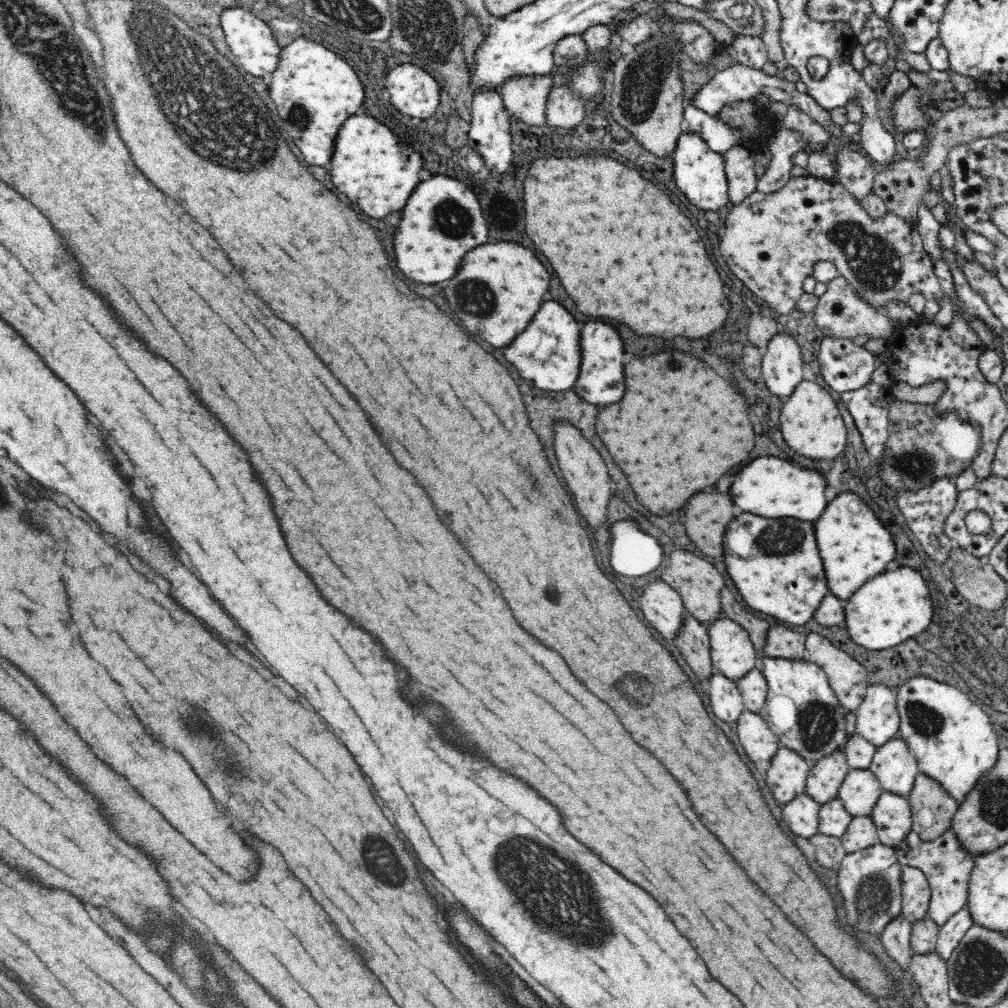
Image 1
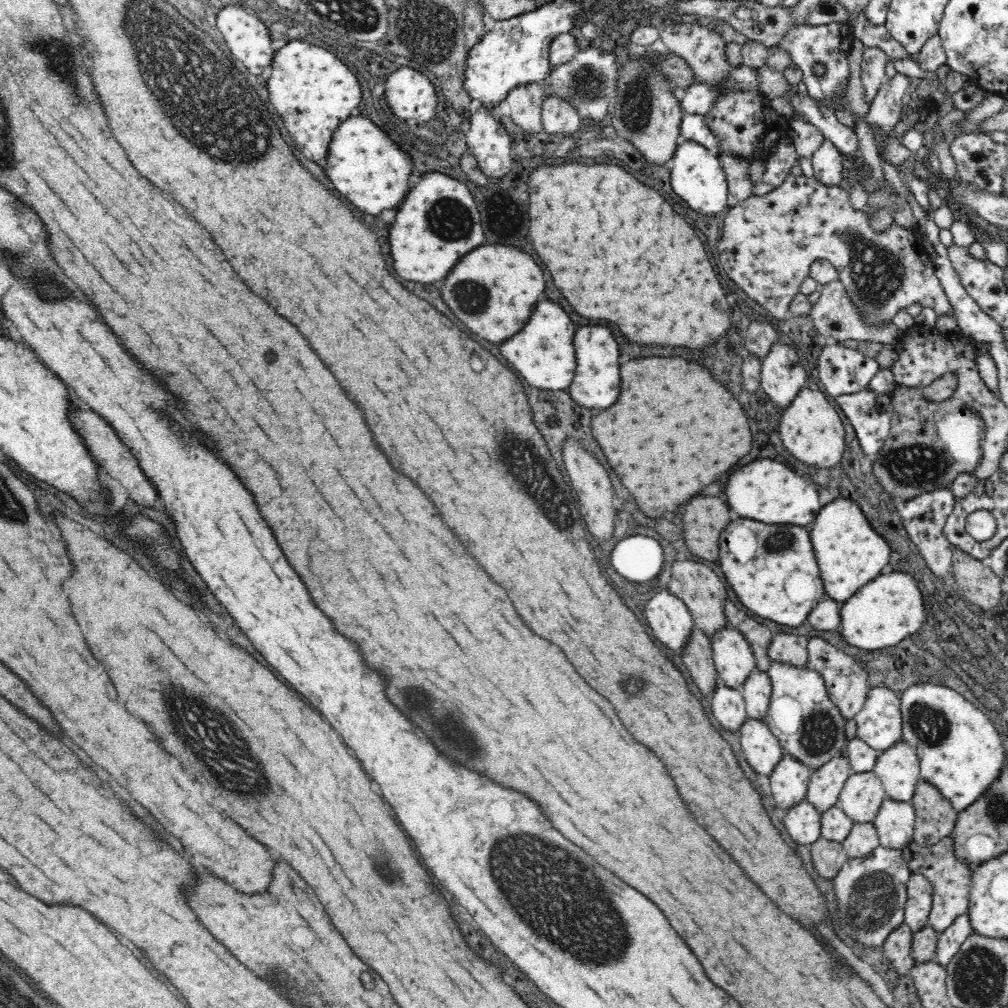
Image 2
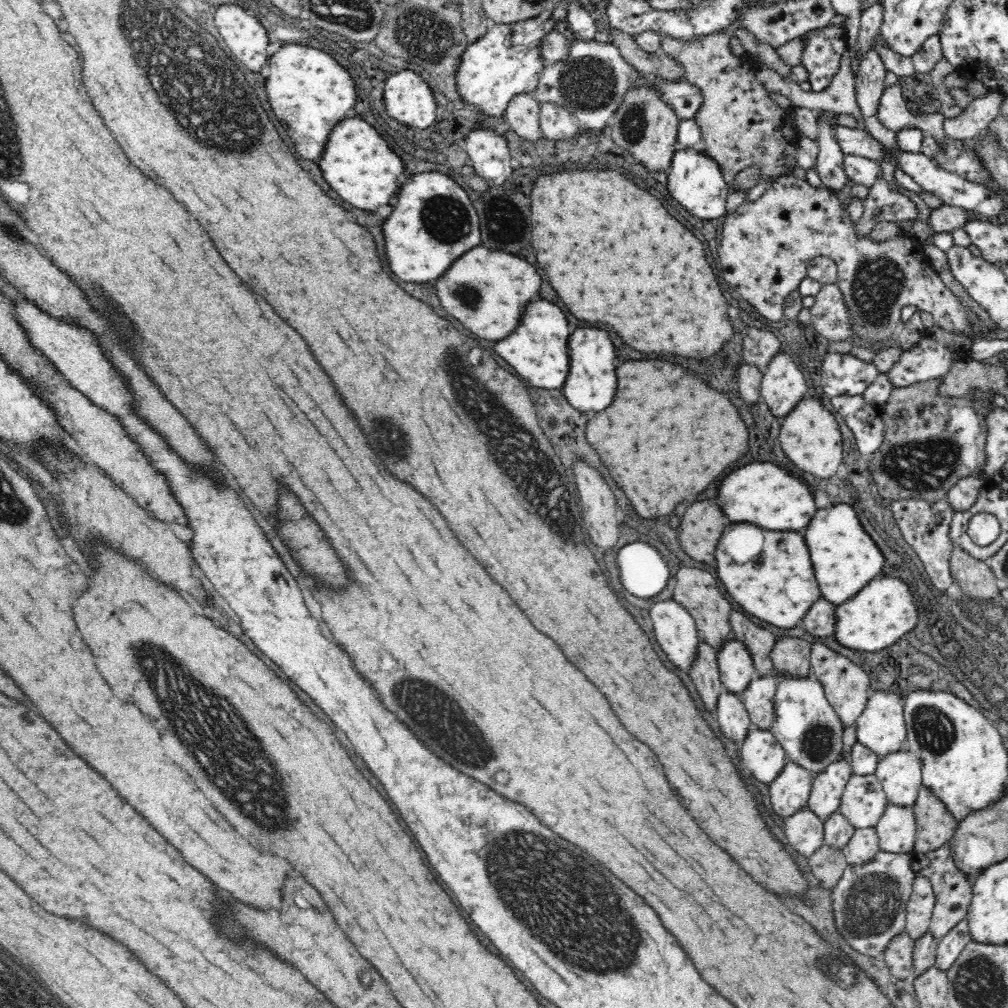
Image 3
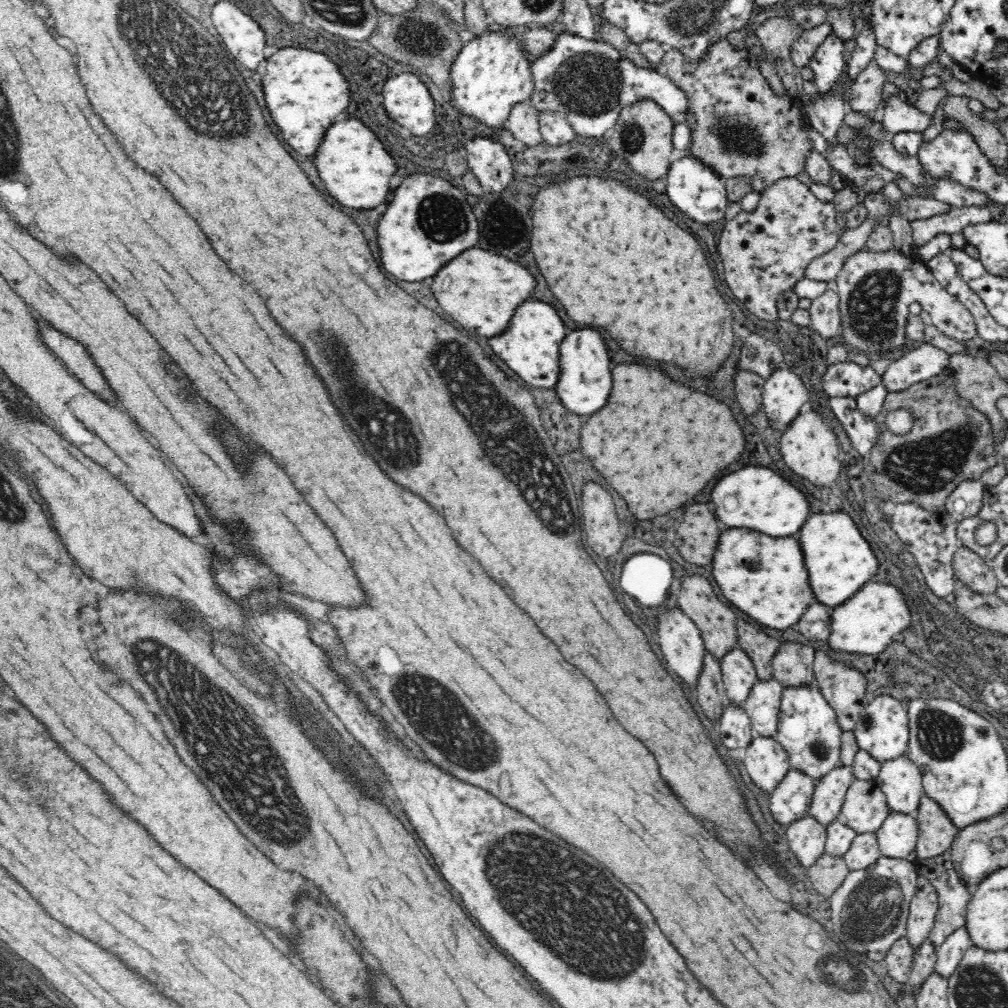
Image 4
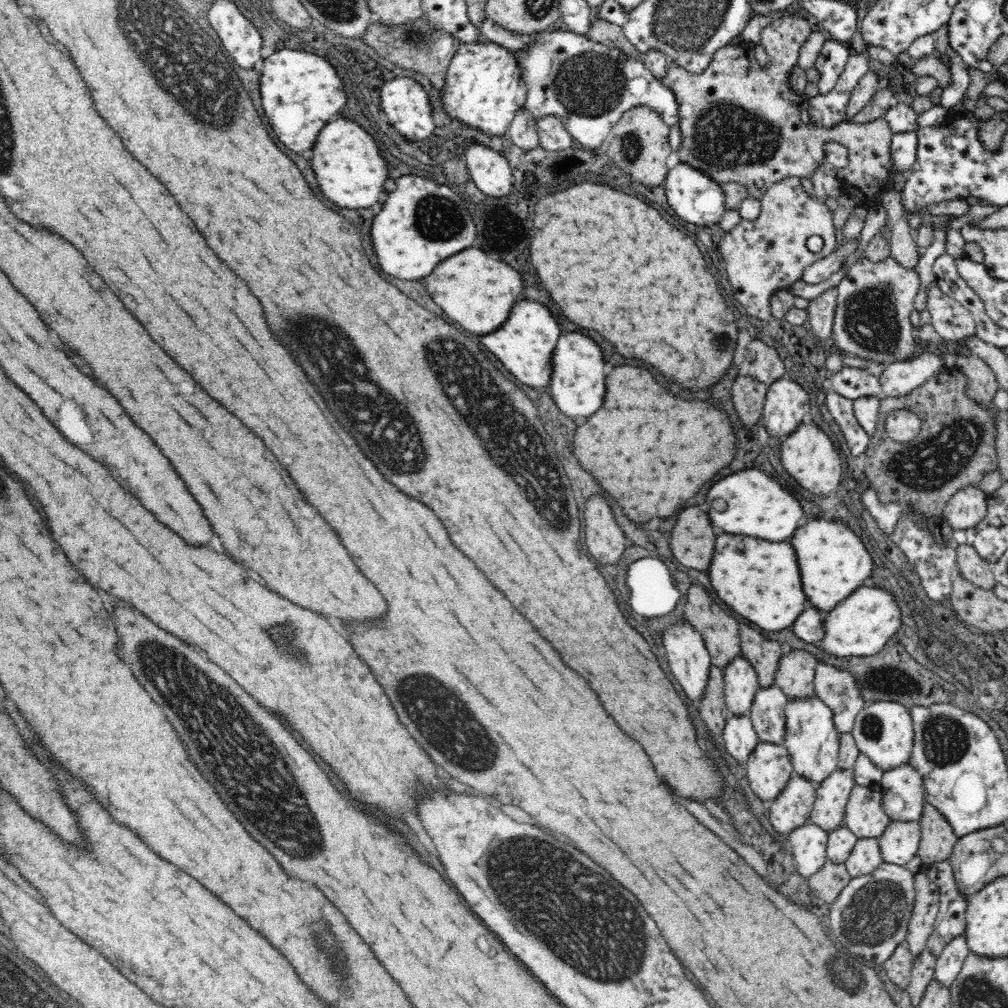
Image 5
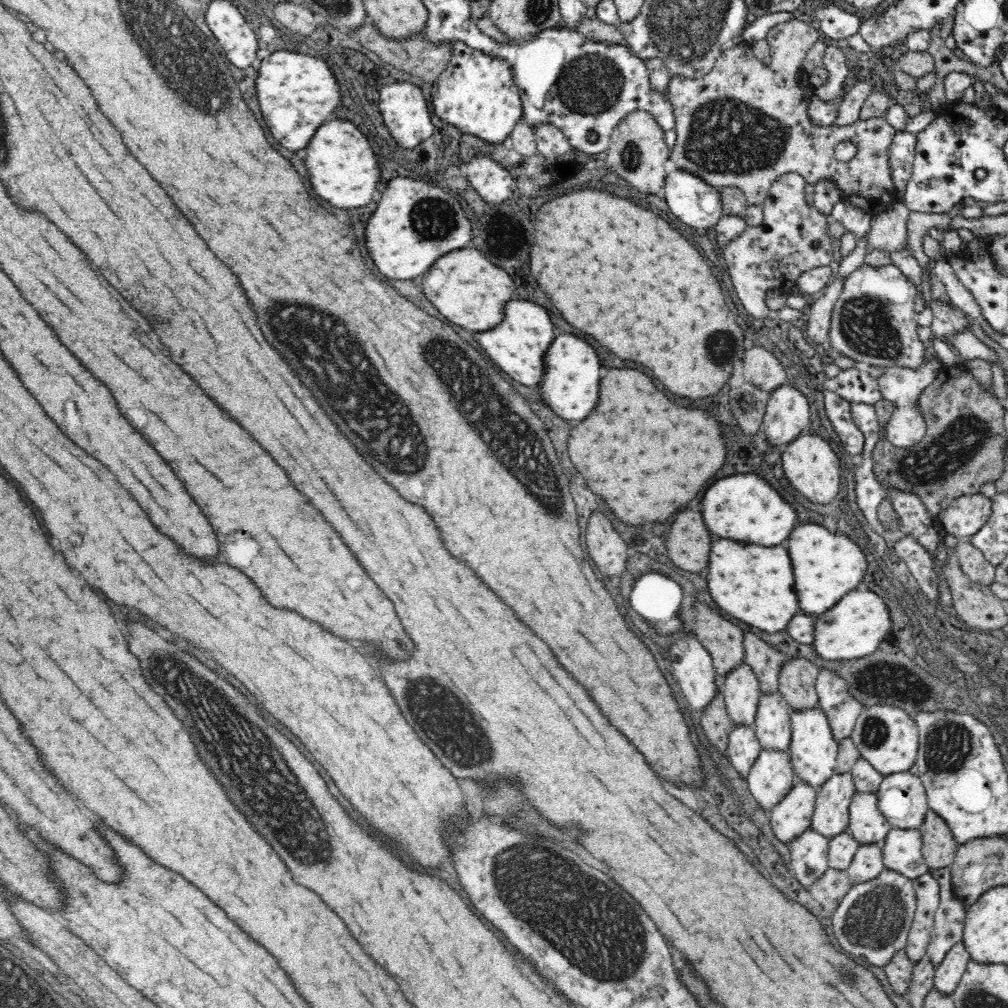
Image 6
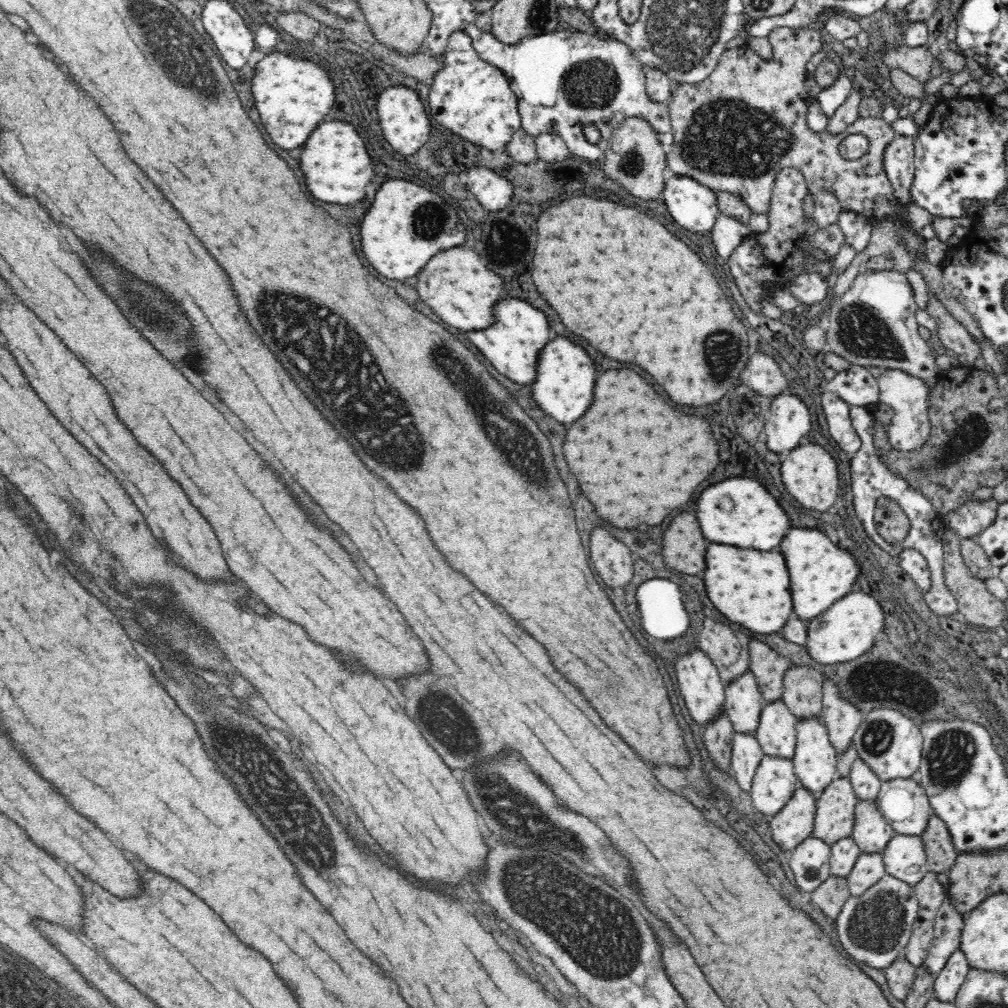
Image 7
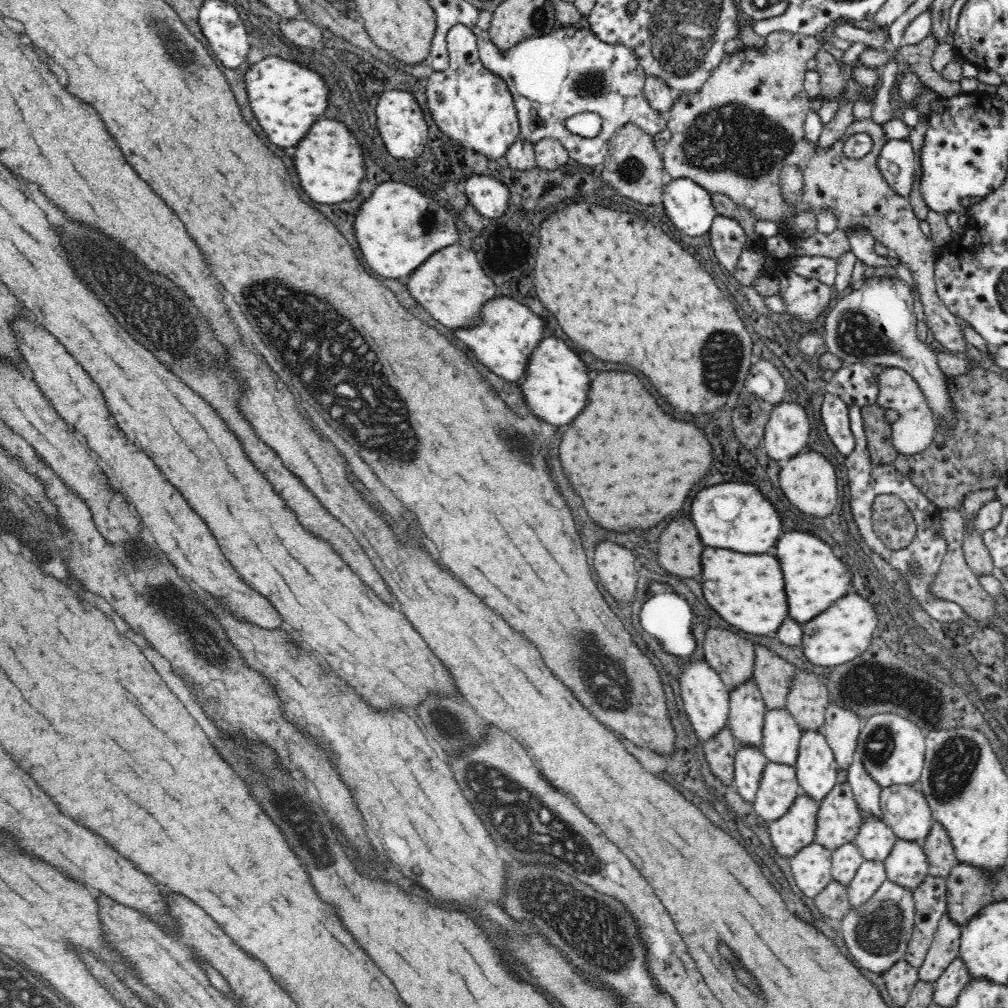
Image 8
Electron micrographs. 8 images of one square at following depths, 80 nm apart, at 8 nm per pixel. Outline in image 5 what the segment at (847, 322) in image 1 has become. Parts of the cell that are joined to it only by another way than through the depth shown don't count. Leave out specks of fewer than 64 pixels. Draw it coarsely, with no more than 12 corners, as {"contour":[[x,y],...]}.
{"contour":[[837,286],[824,290],[807,308],[808,330],[829,338]]}

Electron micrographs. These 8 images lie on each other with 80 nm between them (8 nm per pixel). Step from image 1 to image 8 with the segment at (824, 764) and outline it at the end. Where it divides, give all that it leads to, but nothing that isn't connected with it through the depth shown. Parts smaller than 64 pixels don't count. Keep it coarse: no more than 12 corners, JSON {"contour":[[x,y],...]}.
{"contour":[[850,785],[820,802],[815,842],[854,843],[863,814]]}

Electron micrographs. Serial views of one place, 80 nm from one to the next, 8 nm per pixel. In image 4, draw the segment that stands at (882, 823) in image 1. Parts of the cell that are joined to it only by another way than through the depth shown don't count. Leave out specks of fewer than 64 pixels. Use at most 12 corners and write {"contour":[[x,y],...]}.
{"contour":[[890,812],[875,832],[881,856],[906,860],[919,835],[912,815]]}

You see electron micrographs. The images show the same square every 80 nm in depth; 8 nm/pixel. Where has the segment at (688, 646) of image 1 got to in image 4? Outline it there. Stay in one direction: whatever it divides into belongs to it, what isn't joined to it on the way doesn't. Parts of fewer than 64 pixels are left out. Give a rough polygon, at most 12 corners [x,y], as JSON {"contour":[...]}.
{"contour":[[710,653],[698,679],[698,704],[717,725],[730,703],[721,663]]}

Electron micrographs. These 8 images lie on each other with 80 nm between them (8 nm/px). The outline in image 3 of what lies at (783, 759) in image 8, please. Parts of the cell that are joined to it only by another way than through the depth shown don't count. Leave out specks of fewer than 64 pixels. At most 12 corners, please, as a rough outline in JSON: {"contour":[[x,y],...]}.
{"contour":[[756,676],[741,694],[753,726],[770,730],[777,679]]}

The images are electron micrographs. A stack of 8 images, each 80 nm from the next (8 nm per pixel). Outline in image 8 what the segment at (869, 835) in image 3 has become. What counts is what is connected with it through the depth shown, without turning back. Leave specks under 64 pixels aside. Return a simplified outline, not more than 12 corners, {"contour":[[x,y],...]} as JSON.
{"contour":[[864,862],[847,888],[858,912],[887,880],[885,864]]}

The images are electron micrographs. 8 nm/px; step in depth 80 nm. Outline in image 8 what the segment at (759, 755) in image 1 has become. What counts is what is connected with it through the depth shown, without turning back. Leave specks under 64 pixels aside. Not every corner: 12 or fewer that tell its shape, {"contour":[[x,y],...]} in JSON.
{"contour":[[768,761],[753,802],[770,824],[801,791],[795,767]]}

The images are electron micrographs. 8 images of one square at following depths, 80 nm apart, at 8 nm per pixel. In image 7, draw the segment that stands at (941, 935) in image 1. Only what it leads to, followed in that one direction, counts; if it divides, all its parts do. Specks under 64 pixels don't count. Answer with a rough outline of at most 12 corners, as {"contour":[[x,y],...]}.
{"contour":[[958,949],[935,978],[933,997],[954,1002],[970,969]]}

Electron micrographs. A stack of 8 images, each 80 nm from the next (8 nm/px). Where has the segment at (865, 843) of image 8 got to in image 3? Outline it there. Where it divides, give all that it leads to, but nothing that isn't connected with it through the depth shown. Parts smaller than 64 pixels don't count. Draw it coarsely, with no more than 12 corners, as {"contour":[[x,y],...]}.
{"contour":[[852,775],[838,812],[855,829],[875,828],[887,796],[874,775]]}

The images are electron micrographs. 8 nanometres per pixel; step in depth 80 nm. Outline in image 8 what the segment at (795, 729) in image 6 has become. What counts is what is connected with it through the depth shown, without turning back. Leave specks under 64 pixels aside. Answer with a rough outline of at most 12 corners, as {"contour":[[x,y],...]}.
{"contour":[[802,732],[795,764],[801,793],[822,802],[838,767],[821,732]]}

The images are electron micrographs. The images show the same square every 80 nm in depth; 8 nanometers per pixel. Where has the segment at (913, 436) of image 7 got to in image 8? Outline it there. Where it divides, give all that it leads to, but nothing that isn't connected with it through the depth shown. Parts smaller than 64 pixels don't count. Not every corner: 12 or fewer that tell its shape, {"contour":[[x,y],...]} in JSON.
{"contour":[[902,368],[879,375],[877,404],[900,413],[891,424],[902,455],[924,453],[938,423]]}

